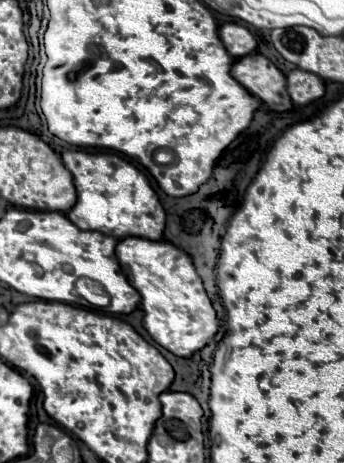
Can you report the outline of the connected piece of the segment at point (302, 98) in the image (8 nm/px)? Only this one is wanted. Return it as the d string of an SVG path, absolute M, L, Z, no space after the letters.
M295 68L287 74L287 90L297 106L305 106L325 94L325 82L317 74Z

